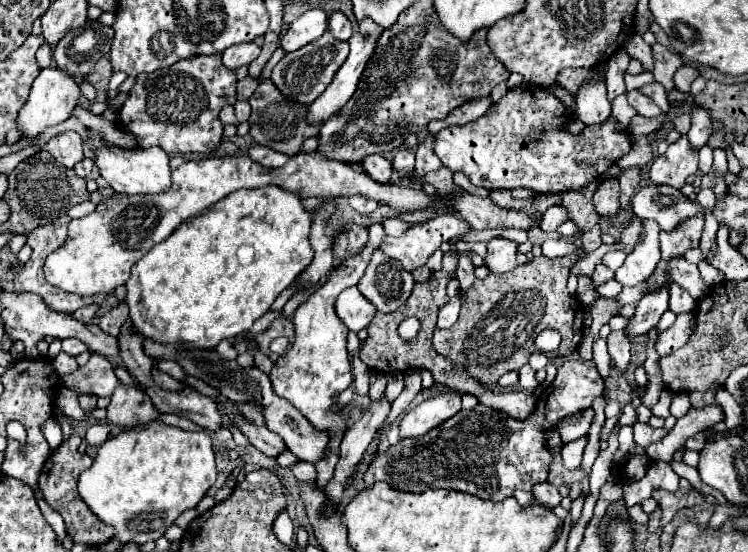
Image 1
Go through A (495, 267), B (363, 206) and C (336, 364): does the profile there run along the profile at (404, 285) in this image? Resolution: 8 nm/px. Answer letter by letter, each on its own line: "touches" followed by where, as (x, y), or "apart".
A: apart
B: apart
C: touches (366, 266)

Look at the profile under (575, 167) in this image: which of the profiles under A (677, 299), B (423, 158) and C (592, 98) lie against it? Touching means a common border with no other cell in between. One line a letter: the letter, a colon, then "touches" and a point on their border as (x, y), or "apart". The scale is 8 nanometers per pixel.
A: apart
B: touches (435, 153)
C: touches (598, 123)

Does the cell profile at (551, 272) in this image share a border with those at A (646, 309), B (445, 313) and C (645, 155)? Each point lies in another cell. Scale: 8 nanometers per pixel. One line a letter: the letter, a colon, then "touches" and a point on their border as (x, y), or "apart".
A: apart
B: touches (457, 319)
C: apart

